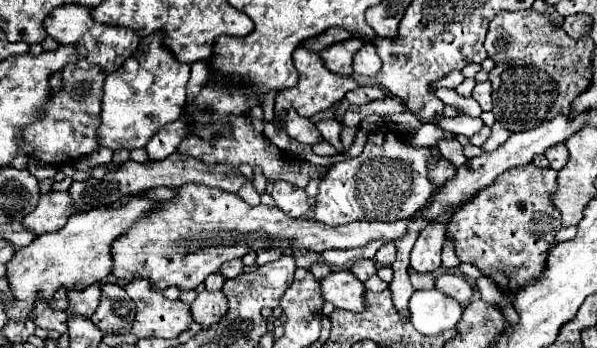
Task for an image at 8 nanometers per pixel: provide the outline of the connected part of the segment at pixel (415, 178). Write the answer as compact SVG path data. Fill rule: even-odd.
M380 127L368 135L364 151L358 157L334 163L324 175L314 219L336 227L350 221L398 221L410 217L432 195L434 183L428 177L428 161L438 157L438 147L414 147L388 127Z

